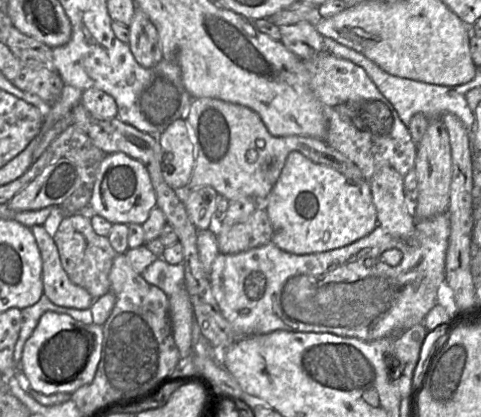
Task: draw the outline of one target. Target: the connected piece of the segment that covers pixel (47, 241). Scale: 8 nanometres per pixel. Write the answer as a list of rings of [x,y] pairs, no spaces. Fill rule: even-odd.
[[[41,225],[33,226],[31,232],[42,258],[43,294],[60,307],[90,309],[95,299],[70,280],[62,267],[53,237]]]

